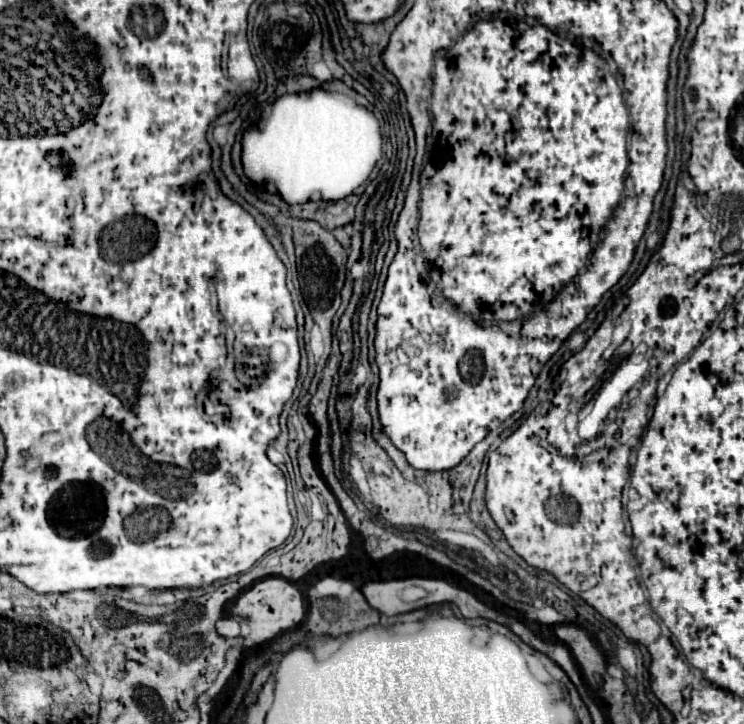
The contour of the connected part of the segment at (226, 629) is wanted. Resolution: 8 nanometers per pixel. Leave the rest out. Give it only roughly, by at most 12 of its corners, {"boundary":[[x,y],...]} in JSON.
{"boundary":[[222,617],[216,629],[222,637],[238,637],[240,625],[232,617]]}

